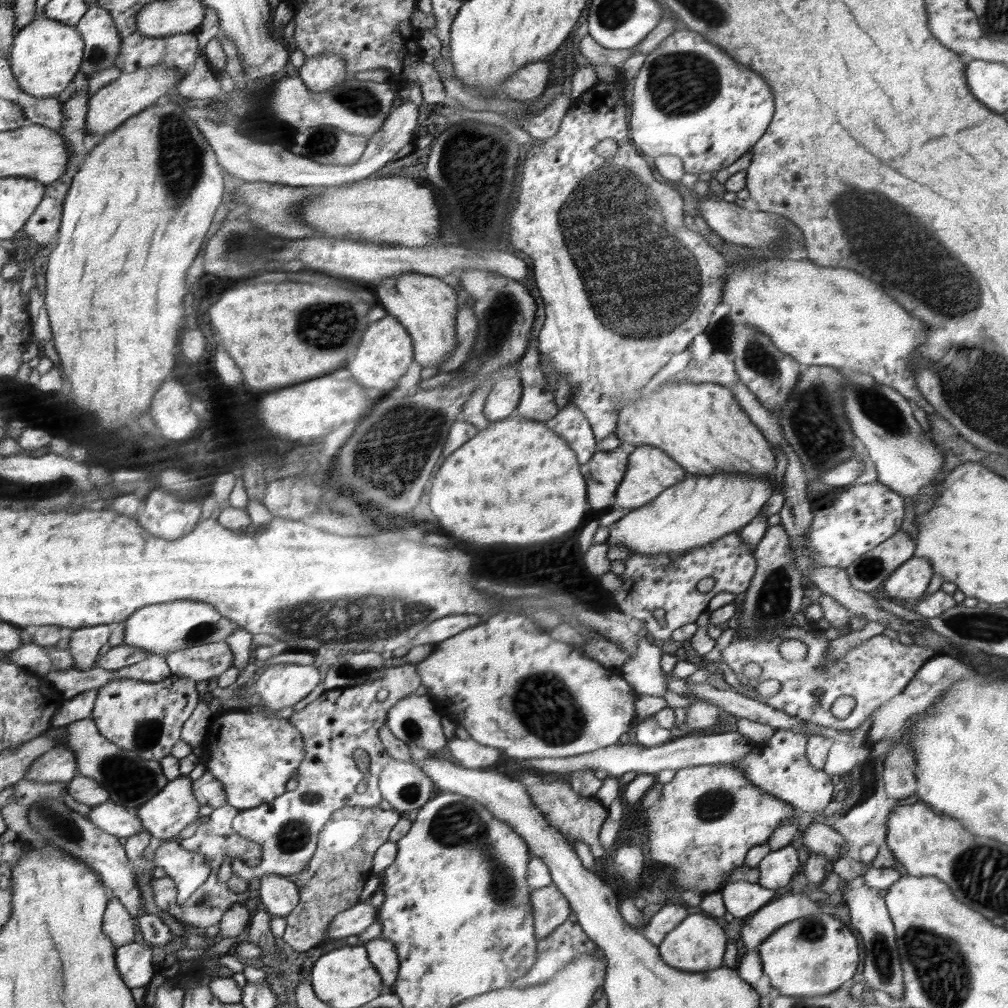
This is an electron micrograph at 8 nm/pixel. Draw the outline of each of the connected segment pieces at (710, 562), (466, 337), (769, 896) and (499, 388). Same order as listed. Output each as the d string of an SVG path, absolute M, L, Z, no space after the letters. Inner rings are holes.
M740 529L721 537L699 549L689 550L680 554L680 559L673 560L668 556L647 556L631 552L621 544L610 546L608 560L624 560L625 570L619 576L622 587L615 592L614 597L619 610L630 613L639 621L644 620L646 628L654 639L666 640L672 632L684 624L696 622L696 618L706 611L708 602L720 592L738 594L744 592L751 583L757 569L755 548L750 548L742 542ZM712 576L714 587L709 592L700 592L696 584L702 578ZM664 610L664 622L656 619L654 612Z
M452 272L449 274L449 278L454 281L456 290L459 291L459 314L457 322L457 337L458 337L458 348L452 352L448 361L444 361L443 365L440 366L439 373L452 373L456 372L464 361L468 362L468 355L471 351L472 345L474 344L476 333L478 330L477 318L472 307L467 307L466 300L469 298L468 294L462 289L461 283L459 282L458 273Z
M737 881L719 889L725 909L736 918L742 919L754 914L776 896L776 890L770 890L758 883Z
M518 374L494 383L483 406L484 416L492 421L506 418L520 402L522 385Z

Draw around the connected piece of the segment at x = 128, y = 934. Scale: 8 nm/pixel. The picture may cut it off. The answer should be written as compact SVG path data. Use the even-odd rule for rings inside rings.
M110 897L103 914L103 933L111 938L117 948L133 943L136 934L136 920L117 898Z

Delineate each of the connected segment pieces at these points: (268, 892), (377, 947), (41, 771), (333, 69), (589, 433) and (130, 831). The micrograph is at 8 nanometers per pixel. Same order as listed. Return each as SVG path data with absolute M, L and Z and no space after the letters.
M265 874L260 880L260 900L265 910L274 916L288 916L299 903L299 888L279 874Z
M380 936L367 941L364 946L367 947L370 961L376 966L376 969L382 975L383 982L387 985L388 990L384 990L384 994L391 993L393 984L398 978L398 964L400 964L395 943Z
M55 748L32 764L26 779L36 783L66 783L78 774L78 756L70 750Z
M317 54L315 57L306 58L302 67L294 70L294 72L303 79L303 83L308 87L308 90L312 92L324 92L330 90L346 78L347 70L345 66L345 59L340 58L337 54Z
M567 404L546 425L556 434L567 439L572 450L579 455L579 461L585 463L597 451L593 430L579 408Z
M112 800L91 807L86 817L100 827L100 830L118 838L122 836L128 838L140 831L146 831L135 811L120 806Z

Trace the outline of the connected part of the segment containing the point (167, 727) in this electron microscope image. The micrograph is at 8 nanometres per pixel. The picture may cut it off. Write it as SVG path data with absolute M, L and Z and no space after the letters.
M171 674L160 682L144 682L135 678L119 678L94 691L96 700L91 712L90 719L96 723L100 735L103 735L109 742L120 746L122 749L136 751L144 760L153 763L155 766L164 757L170 755L172 746L178 742L180 728L184 720L194 713L200 694L196 692L194 679L182 677L178 674Z

